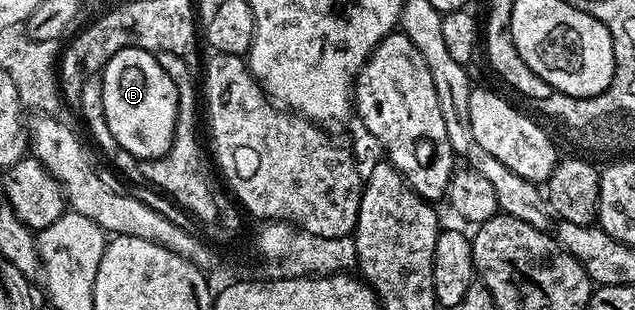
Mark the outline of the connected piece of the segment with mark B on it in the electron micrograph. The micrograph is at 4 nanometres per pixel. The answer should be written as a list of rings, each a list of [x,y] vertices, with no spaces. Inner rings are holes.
[[[145,46],[120,50],[116,54],[112,54],[112,58],[104,65],[100,79],[104,116],[107,119],[108,128],[111,130],[111,139],[139,162],[161,160],[172,146],[177,120],[177,102],[180,97],[172,78],[160,66],[157,55],[153,51],[150,53]]]

